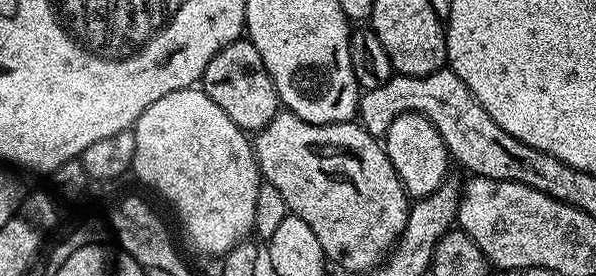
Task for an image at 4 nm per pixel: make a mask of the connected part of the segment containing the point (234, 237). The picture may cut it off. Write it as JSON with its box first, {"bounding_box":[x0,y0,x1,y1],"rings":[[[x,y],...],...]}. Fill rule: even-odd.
{"bounding_box":[131,86,263,257],"rings":[[[196,86],[184,87],[175,93],[167,93],[167,97],[159,97],[159,101],[152,103],[138,117],[132,130],[135,133],[135,157],[131,168],[132,174],[134,176],[137,174],[147,186],[154,187],[177,210],[177,215],[181,218],[186,233],[193,238],[193,243],[199,250],[206,251],[209,255],[217,255],[216,257],[224,257],[231,248],[246,242],[254,234],[255,201],[259,197],[259,189],[263,180],[250,136],[242,131],[239,125],[235,125],[235,121],[231,121],[231,117],[227,117],[227,113],[223,113],[223,109],[219,109],[219,105],[215,105],[215,101],[211,101],[211,97],[207,97],[204,89],[198,89]]]}

